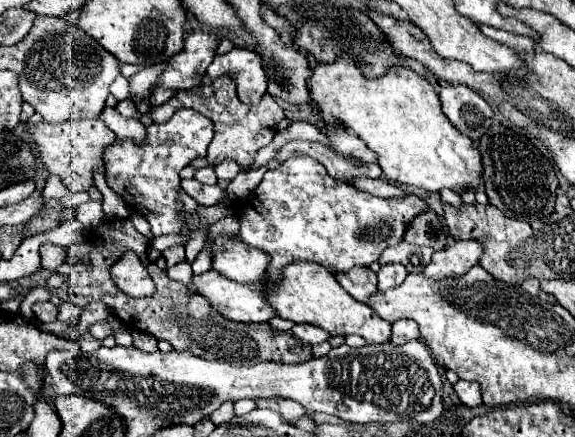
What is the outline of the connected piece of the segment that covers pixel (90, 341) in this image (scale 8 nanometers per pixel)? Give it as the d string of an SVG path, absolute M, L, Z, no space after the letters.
M82 332L78 338L76 338L76 342L80 344L80 350L83 353L90 352L90 350L94 350L94 348L100 348L102 344L100 344L100 340L96 340L90 332Z

